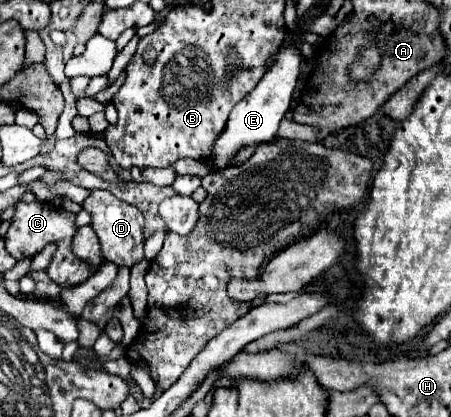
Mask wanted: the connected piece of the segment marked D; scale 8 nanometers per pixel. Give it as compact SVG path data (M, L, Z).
M91 191L91 195L83 203L83 209L87 209L93 215L91 227L99 237L99 245L101 245L101 253L105 261L111 261L119 267L123 265L133 267L135 263L143 259L143 245L145 245L143 215L137 207L119 201L109 191Z

